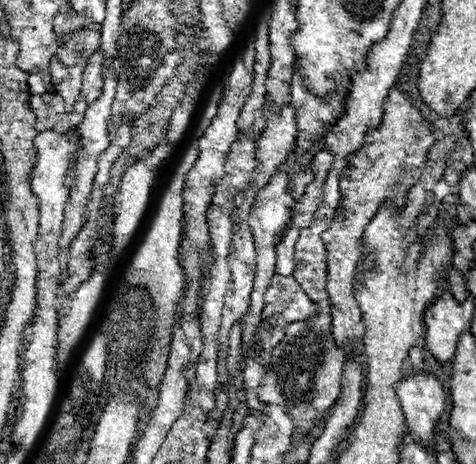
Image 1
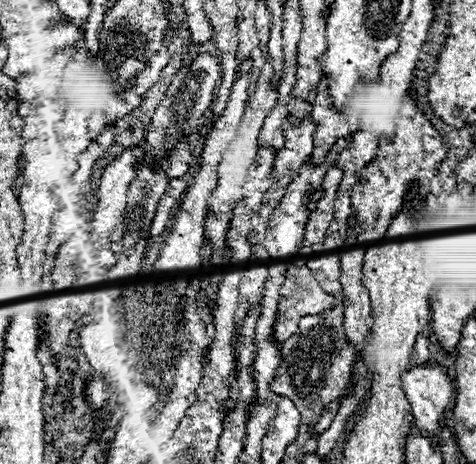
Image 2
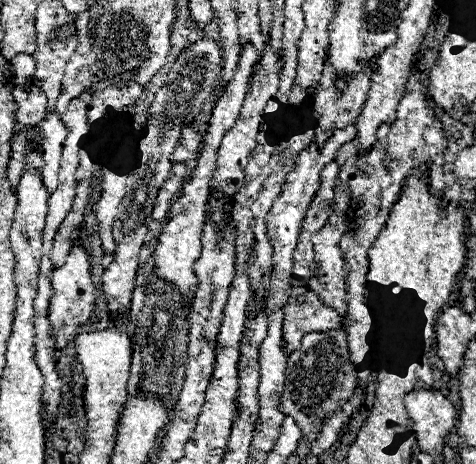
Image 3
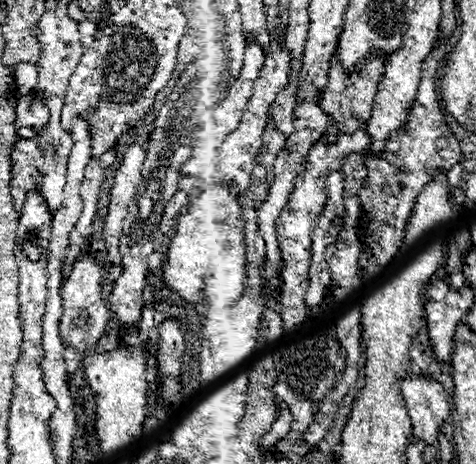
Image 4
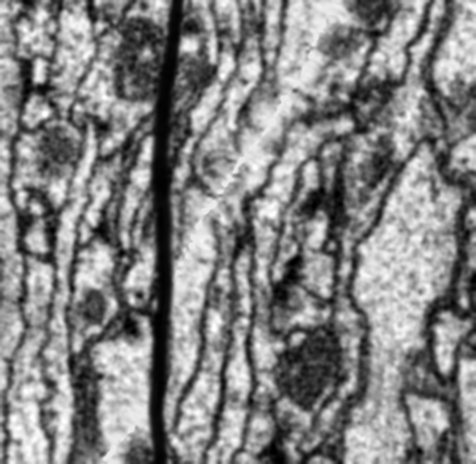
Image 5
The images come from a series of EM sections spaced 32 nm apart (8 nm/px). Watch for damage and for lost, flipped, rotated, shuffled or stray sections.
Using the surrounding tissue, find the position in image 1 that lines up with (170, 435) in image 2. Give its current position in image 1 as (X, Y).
(158, 447)

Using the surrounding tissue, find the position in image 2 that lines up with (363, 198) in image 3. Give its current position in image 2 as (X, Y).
(363, 206)

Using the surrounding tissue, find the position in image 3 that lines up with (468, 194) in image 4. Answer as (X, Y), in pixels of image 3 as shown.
(452, 175)

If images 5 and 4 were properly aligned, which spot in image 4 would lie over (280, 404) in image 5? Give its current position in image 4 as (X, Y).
(278, 393)

